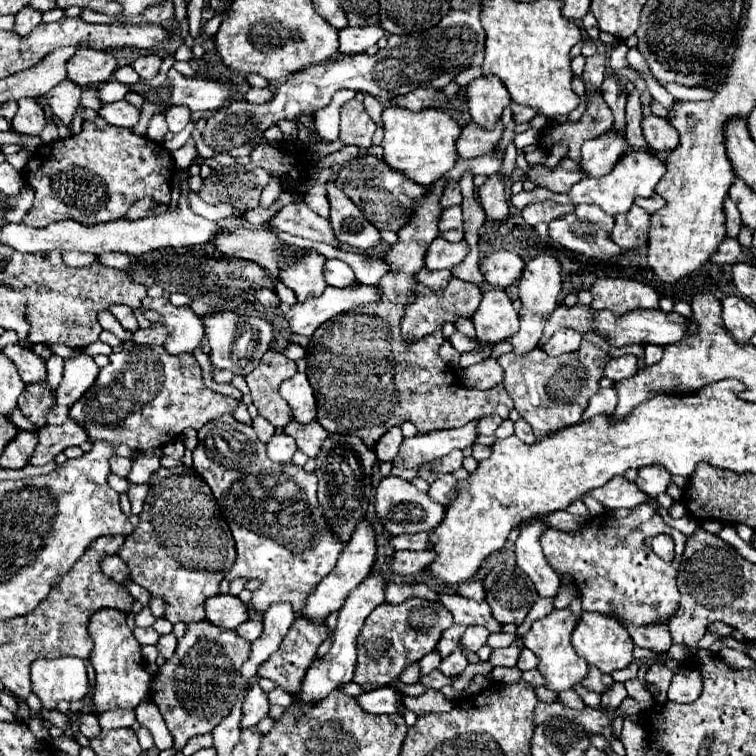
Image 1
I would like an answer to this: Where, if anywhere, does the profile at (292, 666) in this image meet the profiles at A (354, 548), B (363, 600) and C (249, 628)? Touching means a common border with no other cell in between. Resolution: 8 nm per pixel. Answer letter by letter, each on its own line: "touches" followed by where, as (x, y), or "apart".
A: touches (310, 620)
B: touches (304, 677)
C: apart

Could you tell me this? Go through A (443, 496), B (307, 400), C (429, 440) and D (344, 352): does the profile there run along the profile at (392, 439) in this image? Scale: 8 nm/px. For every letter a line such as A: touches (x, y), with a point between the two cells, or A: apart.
A: apart
B: apart
C: touches (398, 450)
D: touches (384, 433)

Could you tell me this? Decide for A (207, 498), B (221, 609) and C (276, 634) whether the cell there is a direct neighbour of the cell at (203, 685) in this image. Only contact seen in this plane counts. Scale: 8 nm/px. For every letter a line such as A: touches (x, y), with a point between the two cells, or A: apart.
A: touches (196, 621)
B: touches (219, 625)
C: touches (242, 666)

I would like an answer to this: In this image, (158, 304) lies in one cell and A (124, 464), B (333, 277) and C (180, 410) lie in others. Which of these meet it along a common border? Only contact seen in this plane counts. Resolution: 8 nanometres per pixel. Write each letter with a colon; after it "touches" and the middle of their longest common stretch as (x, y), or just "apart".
A: apart
B: apart
C: touches (174, 355)

